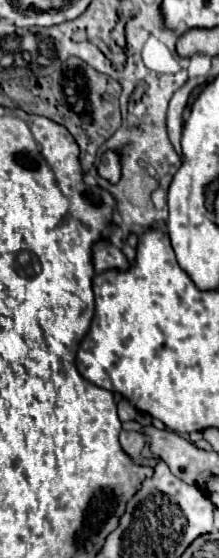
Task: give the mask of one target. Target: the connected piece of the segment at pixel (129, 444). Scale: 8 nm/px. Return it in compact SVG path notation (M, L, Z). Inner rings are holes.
M121 432L119 434L119 444L121 444L121 448L131 456L131 460L139 460L139 452L143 450L143 446L145 446L145 436L143 434L139 434L139 432Z

